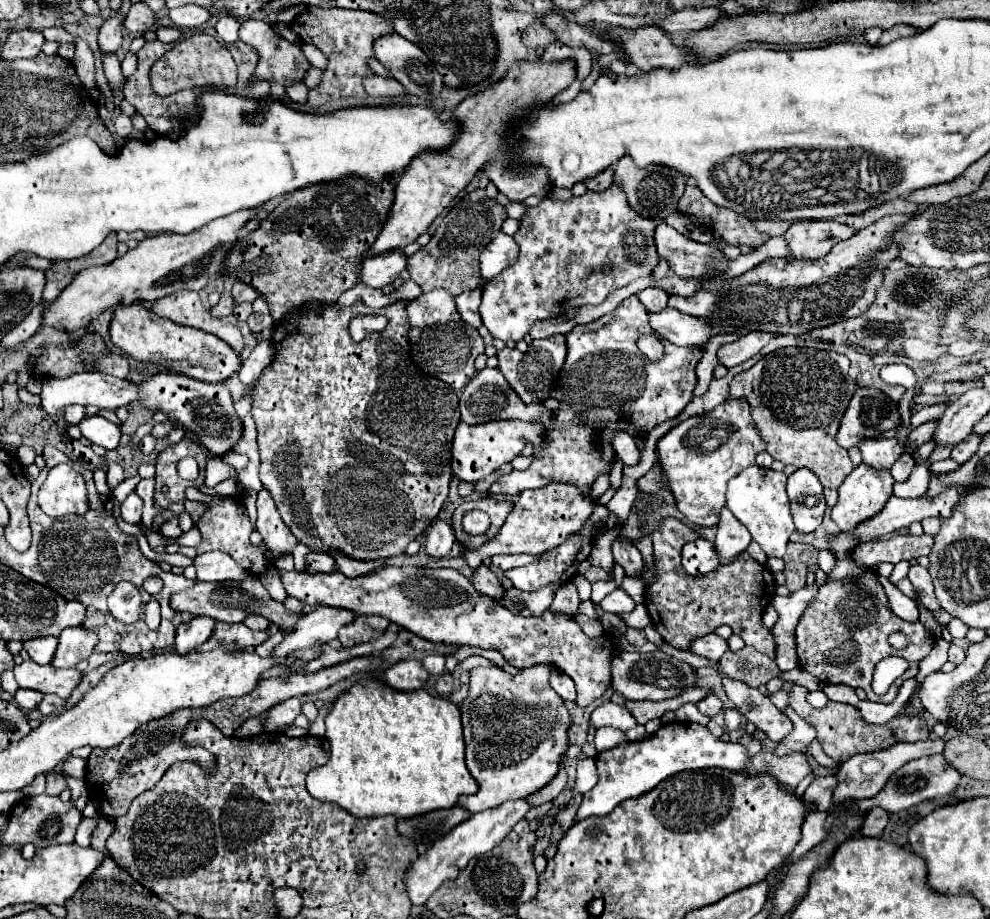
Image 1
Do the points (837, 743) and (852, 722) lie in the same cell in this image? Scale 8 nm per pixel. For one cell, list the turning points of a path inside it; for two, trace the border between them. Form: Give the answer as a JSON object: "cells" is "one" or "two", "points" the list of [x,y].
{"cells":"one","points":[[839,738]]}

